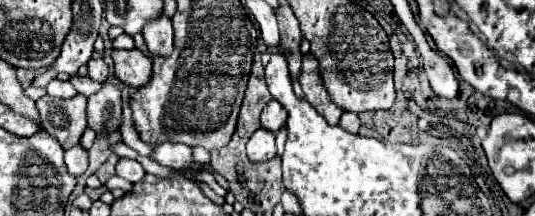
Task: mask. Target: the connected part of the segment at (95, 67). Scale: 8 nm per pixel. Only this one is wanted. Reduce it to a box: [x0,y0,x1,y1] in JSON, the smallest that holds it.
[88,59,110,83]

